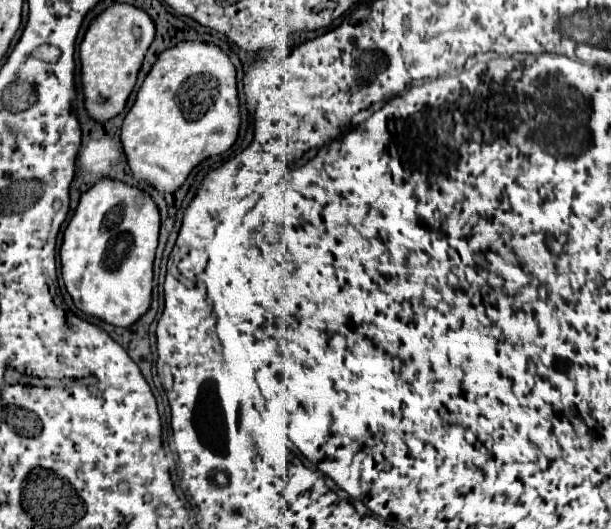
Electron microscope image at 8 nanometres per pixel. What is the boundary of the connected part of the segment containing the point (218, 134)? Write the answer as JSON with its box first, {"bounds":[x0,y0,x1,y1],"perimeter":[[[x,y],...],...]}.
{"bounds":[121,40,239,192],"perimeter":[[[183,40],[157,56],[121,126],[131,172],[159,192],[177,190],[205,158],[229,150],[239,134],[237,72],[229,54],[201,40]]]}

